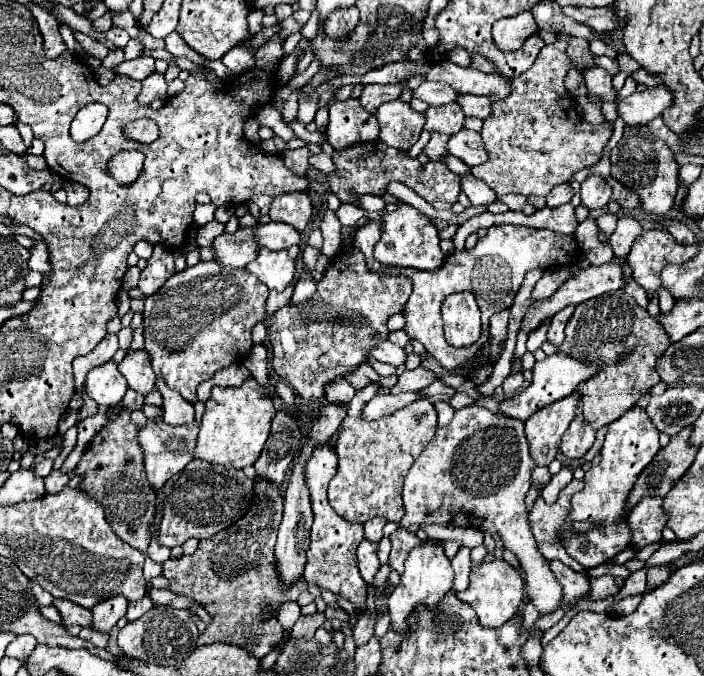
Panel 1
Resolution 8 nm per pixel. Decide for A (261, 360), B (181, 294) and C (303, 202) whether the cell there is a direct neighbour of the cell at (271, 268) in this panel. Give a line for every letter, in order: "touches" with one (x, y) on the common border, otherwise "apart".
A: apart
B: touches (257, 278)
C: apart

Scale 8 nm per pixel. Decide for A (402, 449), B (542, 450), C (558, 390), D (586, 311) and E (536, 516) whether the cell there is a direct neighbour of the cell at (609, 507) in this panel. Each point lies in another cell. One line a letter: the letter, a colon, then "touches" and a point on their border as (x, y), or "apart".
A: apart
B: apart
C: apart
D: touches (622, 415)
E: touches (568, 510)

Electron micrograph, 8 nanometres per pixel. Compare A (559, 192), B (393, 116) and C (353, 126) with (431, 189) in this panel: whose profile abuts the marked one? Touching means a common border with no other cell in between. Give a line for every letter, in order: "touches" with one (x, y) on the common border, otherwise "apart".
A: apart
B: touches (391, 146)
C: touches (356, 142)

